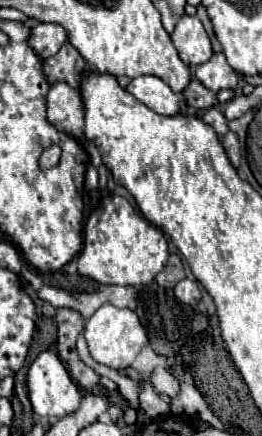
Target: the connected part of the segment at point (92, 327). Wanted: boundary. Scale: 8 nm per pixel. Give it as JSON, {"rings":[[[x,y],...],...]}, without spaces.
{"rings":[[[110,303],[102,305],[88,321],[84,327],[84,337],[88,343],[88,351],[92,355],[92,359],[96,363],[108,365],[112,369],[126,369],[134,363],[136,355],[140,353],[140,349],[148,343],[148,335],[138,319],[138,315],[132,309],[118,309]]]}

